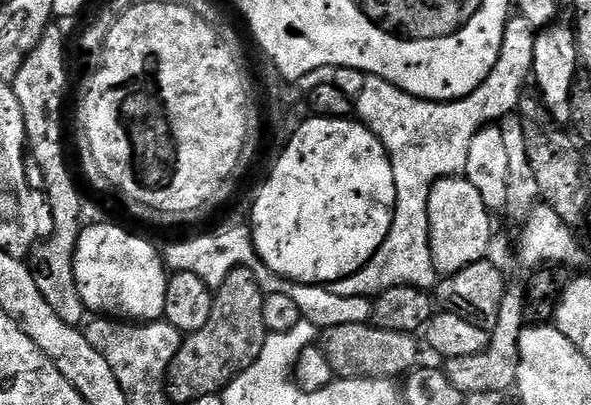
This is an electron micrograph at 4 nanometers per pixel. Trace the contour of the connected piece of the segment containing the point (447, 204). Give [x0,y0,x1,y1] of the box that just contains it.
[429,175,492,277]

